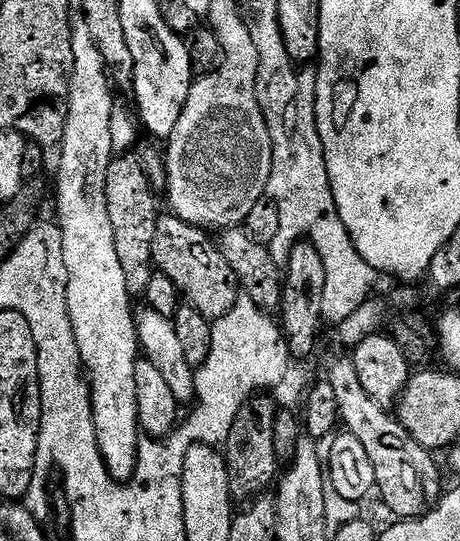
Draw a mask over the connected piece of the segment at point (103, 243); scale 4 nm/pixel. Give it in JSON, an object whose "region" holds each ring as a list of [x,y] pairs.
{"region":[[[83,21],[71,24],[74,69],[68,90],[68,119],[65,121],[64,143],[61,145],[62,165],[56,181],[56,215],[62,233],[62,257],[68,274],[68,312],[78,345],[80,361],[90,376],[92,389],[92,416],[98,433],[98,445],[106,469],[117,481],[127,481],[136,472],[136,457],[142,432],[138,417],[137,388],[134,383],[135,365],[138,360],[136,319],[133,296],[126,289],[126,276],[118,261],[118,249],[114,249],[114,228],[110,225],[110,213],[106,209],[106,169],[114,154],[110,141],[111,105],[114,87],[110,82],[108,66],[104,63],[90,29]]]}

